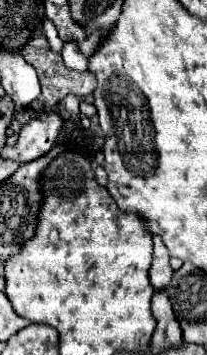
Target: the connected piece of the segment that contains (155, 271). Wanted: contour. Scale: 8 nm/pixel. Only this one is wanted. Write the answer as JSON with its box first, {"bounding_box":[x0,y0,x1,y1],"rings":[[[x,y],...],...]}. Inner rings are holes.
{"bounding_box":[149,235,173,289],"rings":[[[153,235],[153,265],[149,269],[149,279],[155,289],[167,289],[167,283],[171,281],[173,269],[169,265],[169,251],[163,247],[163,241],[159,235]]]}

